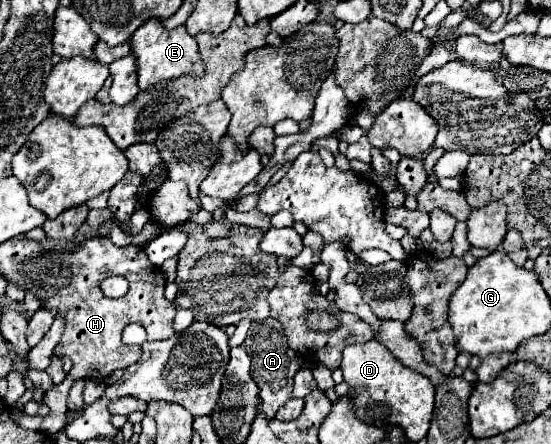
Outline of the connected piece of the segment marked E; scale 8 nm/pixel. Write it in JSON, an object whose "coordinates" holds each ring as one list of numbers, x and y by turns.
{"coordinates":[[148,19,142,27,134,31,130,37,130,51,138,63,138,87,148,89,154,83,182,77,186,73,202,75,202,61,198,57,198,45,192,35,188,35,186,27,180,25,176,29,166,29,158,19]]}

